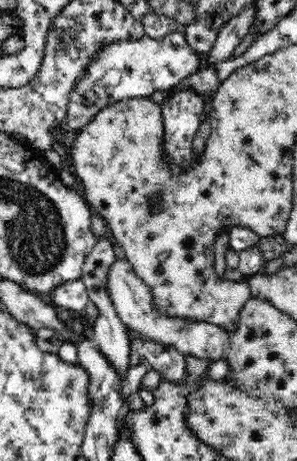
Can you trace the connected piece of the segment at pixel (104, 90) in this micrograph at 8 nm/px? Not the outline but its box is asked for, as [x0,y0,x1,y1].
[68,33,204,131]

